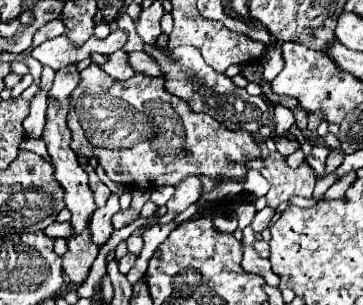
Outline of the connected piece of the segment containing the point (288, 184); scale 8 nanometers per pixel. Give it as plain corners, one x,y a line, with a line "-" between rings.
278,151
268,155
266,165
260,173
270,181
270,191
266,199
268,199
268,205
274,209
294,195
306,197
306,199
312,197
312,189
318,179
308,163
302,163
296,171
290,169
286,165
286,157
280,155

